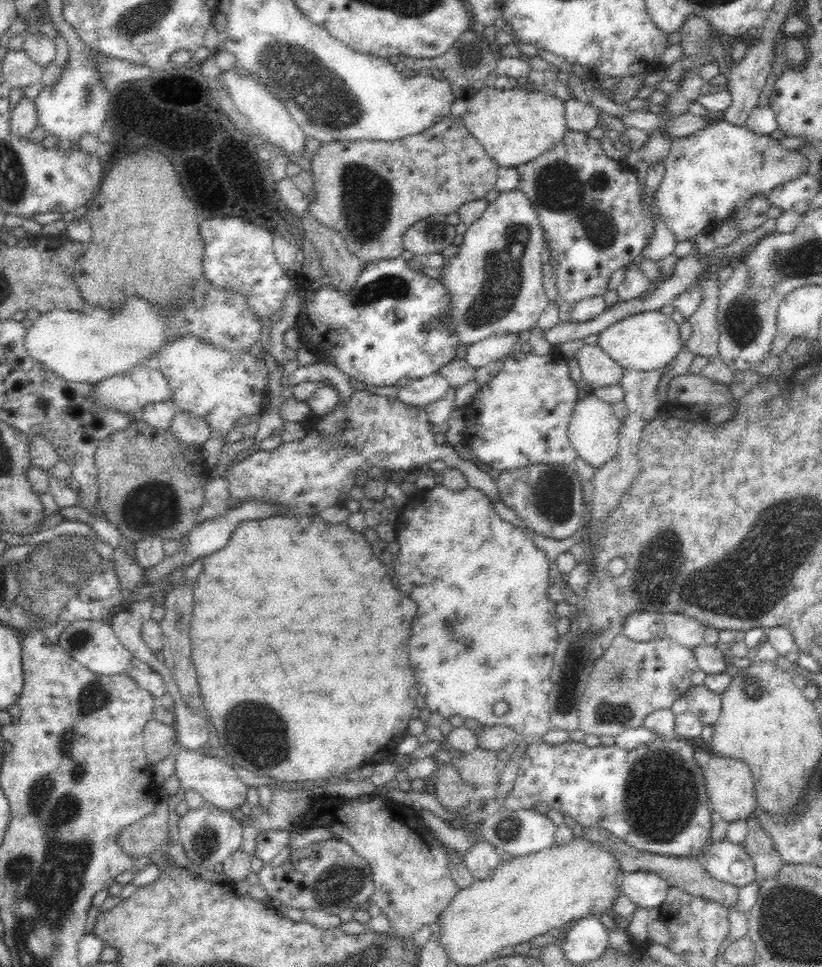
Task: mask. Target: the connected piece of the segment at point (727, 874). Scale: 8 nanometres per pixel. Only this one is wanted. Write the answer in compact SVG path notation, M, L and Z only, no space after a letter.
M726 838L711 844L702 862L713 878L740 889L757 880L755 867L745 846L733 844Z

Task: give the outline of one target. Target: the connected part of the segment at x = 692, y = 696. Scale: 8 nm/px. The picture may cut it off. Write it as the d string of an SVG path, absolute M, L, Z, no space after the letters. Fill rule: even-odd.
M706 685L693 686L684 696L687 699L687 710L696 715L703 726L713 725L722 710L721 695L708 690Z

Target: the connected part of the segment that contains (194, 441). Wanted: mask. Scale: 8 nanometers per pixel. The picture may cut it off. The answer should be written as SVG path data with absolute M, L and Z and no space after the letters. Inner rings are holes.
M178 411L168 429L178 441L193 446L201 445L214 435L204 419L186 411Z

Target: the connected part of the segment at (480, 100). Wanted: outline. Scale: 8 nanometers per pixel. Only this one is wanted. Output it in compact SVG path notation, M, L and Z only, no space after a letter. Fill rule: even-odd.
M487 86L467 98L466 103L467 108L462 117L464 125L500 167L517 167L539 157L551 146L560 142L569 130L565 120L565 102L530 86L522 89L499 89Z

